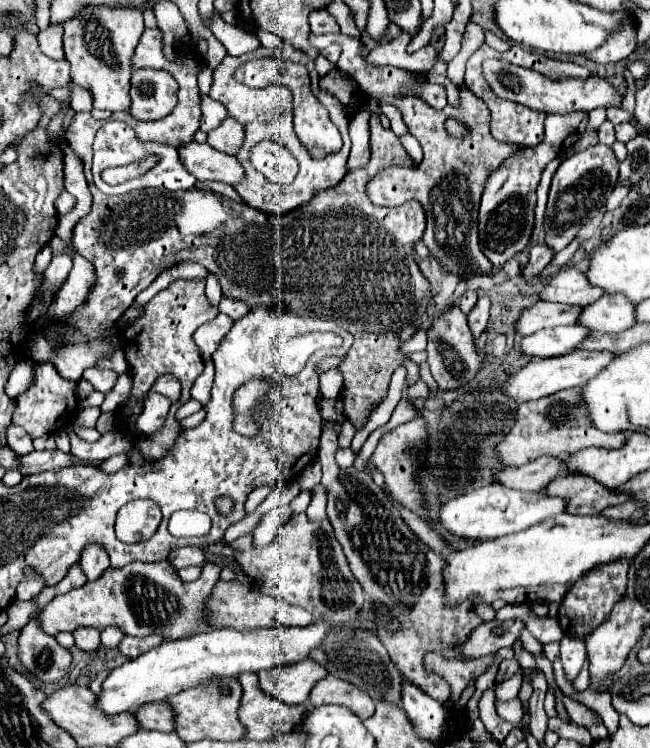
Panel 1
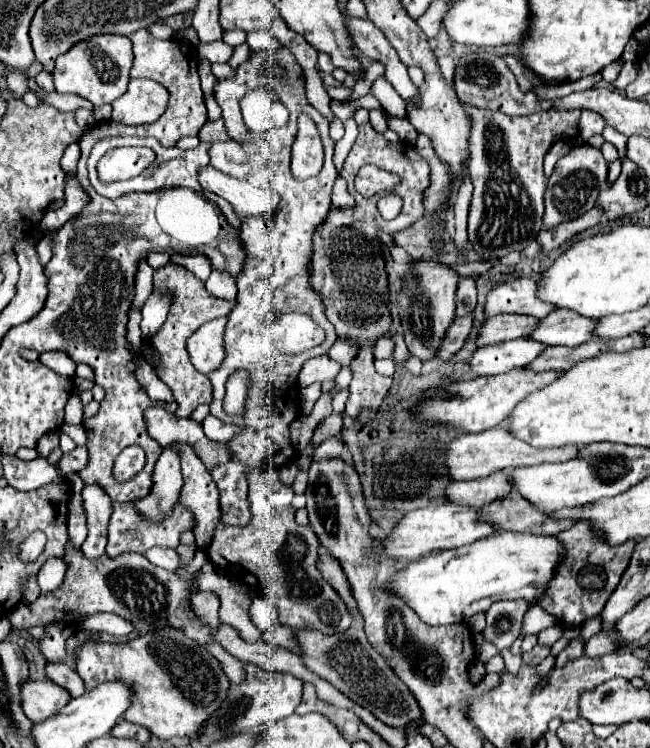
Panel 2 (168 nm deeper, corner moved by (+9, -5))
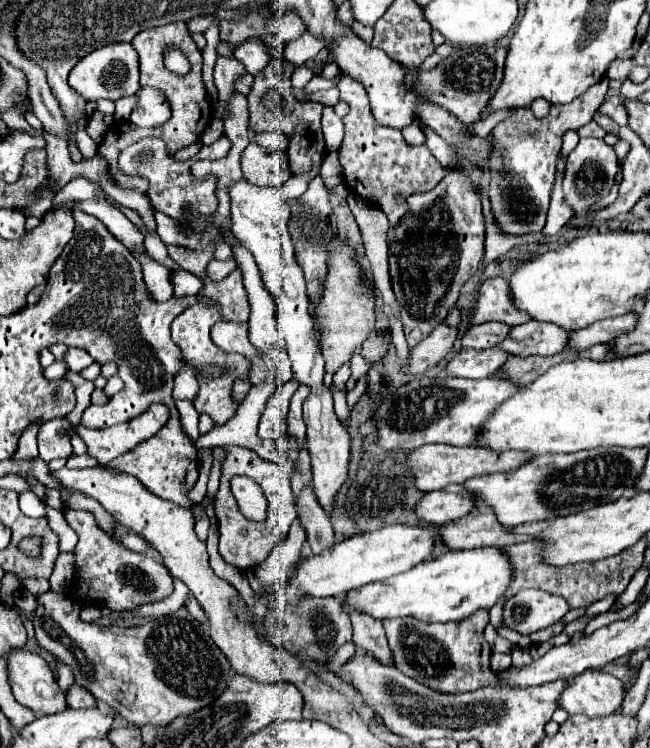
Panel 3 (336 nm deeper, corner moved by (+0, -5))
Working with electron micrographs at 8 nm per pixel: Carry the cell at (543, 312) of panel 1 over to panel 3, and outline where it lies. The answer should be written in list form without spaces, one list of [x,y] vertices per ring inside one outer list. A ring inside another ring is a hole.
[[[487,322],[487,324],[479,324],[479,326],[471,326],[463,338],[461,338],[461,346],[463,348],[475,348],[475,350],[487,350],[497,346],[499,342],[503,342],[509,334],[509,326],[501,324],[501,322]]]

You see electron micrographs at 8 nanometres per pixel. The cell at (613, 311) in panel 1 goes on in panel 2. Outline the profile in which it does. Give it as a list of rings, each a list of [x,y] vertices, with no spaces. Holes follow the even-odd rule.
[[[554,310],[548,318],[540,320],[540,326],[530,336],[546,346],[580,346],[592,340],[594,318],[584,318],[574,310]]]

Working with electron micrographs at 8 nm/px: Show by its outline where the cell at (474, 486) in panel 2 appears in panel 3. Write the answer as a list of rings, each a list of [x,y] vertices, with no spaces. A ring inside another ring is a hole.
[[[449,484],[441,490],[425,494],[413,510],[421,522],[429,526],[443,526],[445,522],[461,518],[461,514],[469,514],[473,506],[473,496],[461,488],[461,484]]]

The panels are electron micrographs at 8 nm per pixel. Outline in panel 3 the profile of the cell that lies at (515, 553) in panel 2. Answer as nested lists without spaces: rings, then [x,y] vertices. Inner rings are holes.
[[[497,548],[445,552],[437,560],[419,562],[411,570],[371,582],[343,596],[343,610],[369,614],[375,620],[413,616],[423,622],[463,620],[481,608],[491,608],[511,584],[513,568],[509,556]]]

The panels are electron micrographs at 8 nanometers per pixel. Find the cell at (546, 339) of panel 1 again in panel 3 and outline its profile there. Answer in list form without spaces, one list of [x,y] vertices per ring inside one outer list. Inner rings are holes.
[[[489,348],[489,350],[461,350],[451,362],[447,362],[445,372],[453,378],[489,378],[493,376],[501,364],[509,358],[501,348]]]

